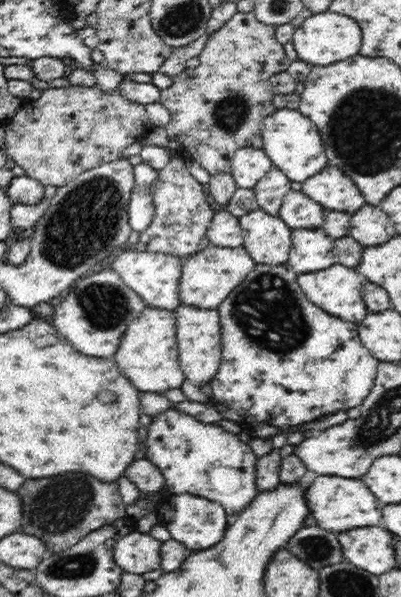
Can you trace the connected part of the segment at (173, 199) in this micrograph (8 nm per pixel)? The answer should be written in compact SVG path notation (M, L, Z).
M174 156L168 165L158 171L156 181L150 187L154 204L154 217L146 229L139 232L138 242L127 247L138 252L158 252L184 257L201 252L211 245L207 229L216 211L214 203L206 199L202 184L195 180L184 166L181 156Z

